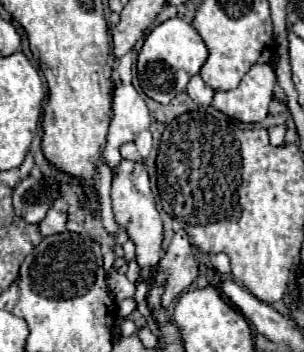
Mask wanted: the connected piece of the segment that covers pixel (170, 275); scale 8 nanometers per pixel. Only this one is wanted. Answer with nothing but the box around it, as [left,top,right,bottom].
[156,229,198,314]

